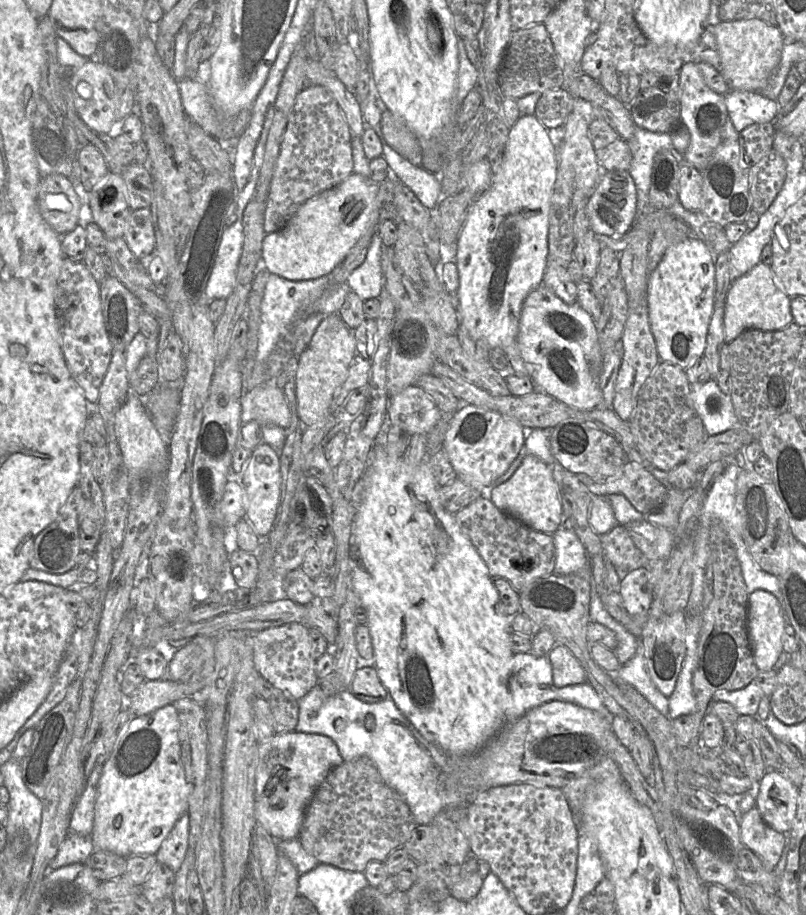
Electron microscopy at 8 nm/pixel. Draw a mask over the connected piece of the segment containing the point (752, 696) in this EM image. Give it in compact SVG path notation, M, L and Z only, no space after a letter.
M752 681L739 690L719 690L712 697L713 701L722 701L731 704L740 716L756 716L760 700L764 693L762 689Z

